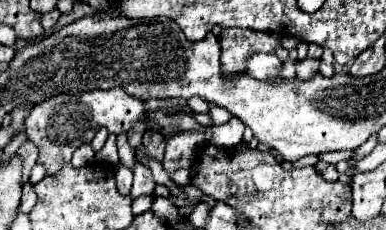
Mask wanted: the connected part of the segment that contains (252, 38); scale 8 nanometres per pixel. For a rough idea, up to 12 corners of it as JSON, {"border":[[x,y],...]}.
{"border":[[222,29],[222,77],[246,75],[254,53],[274,53],[280,37]]}

